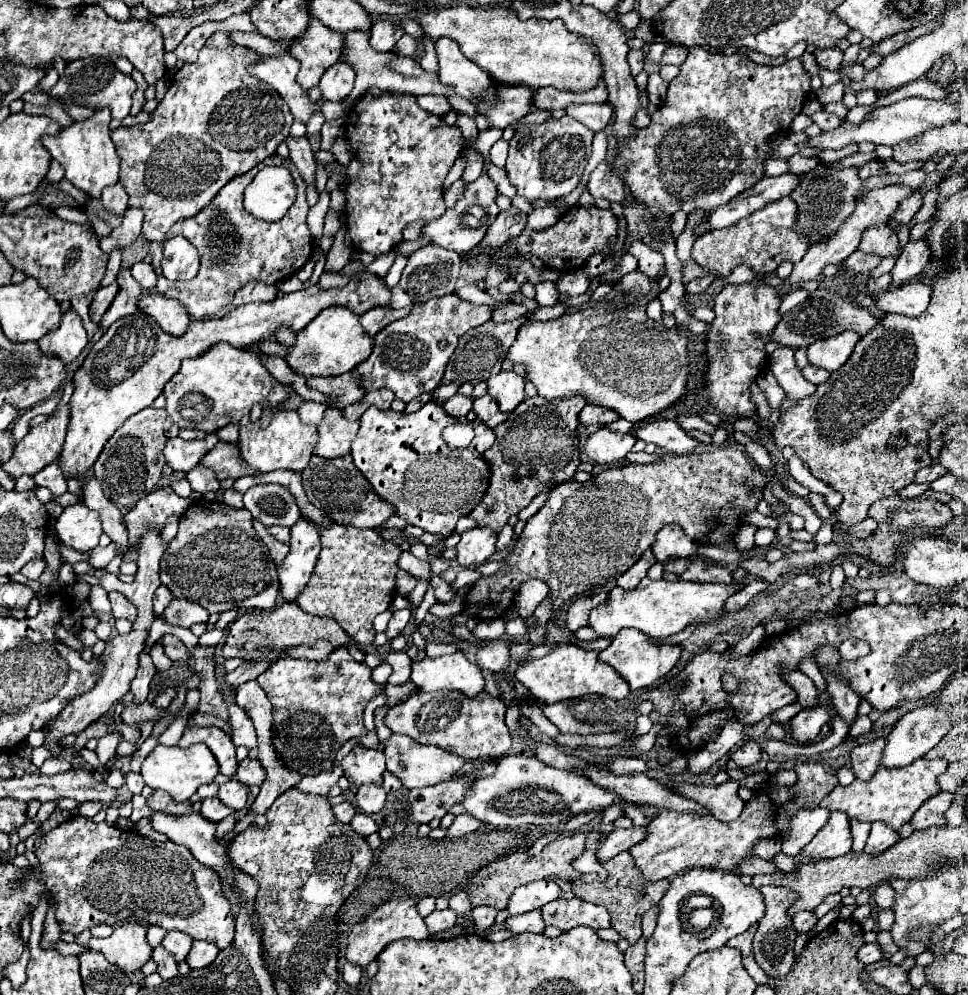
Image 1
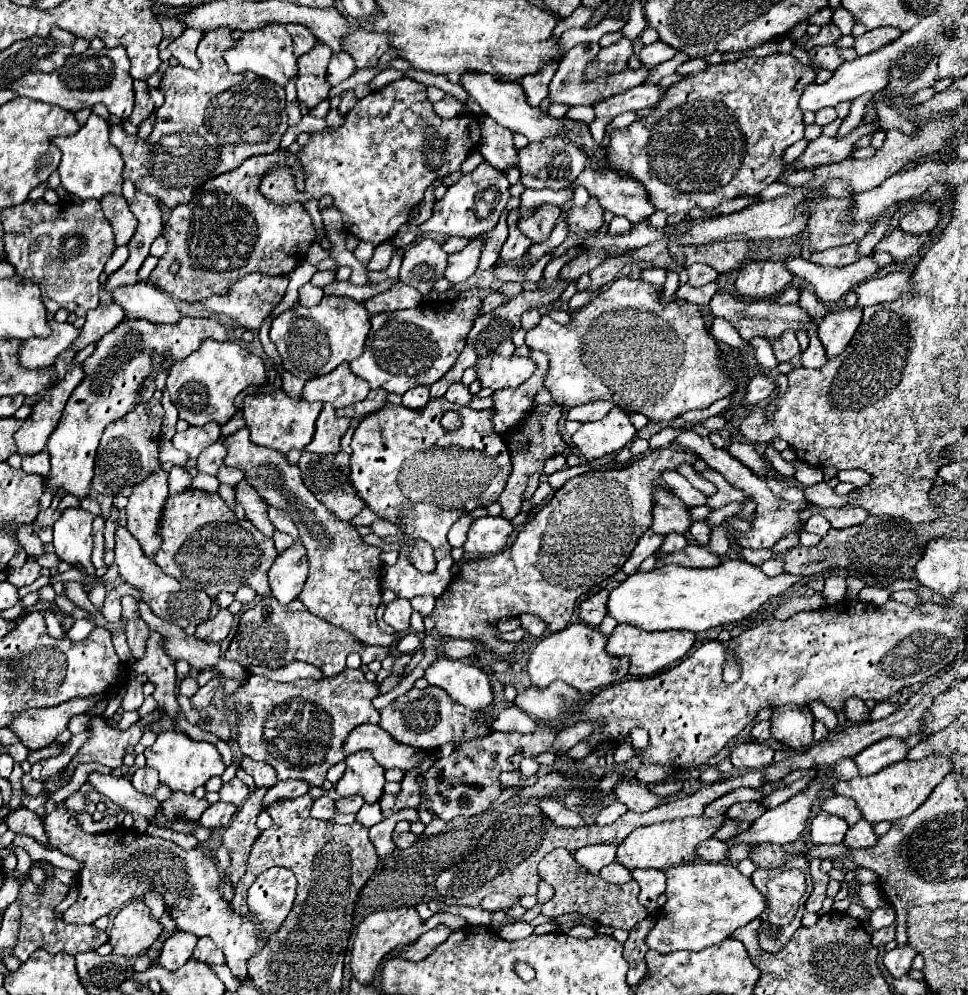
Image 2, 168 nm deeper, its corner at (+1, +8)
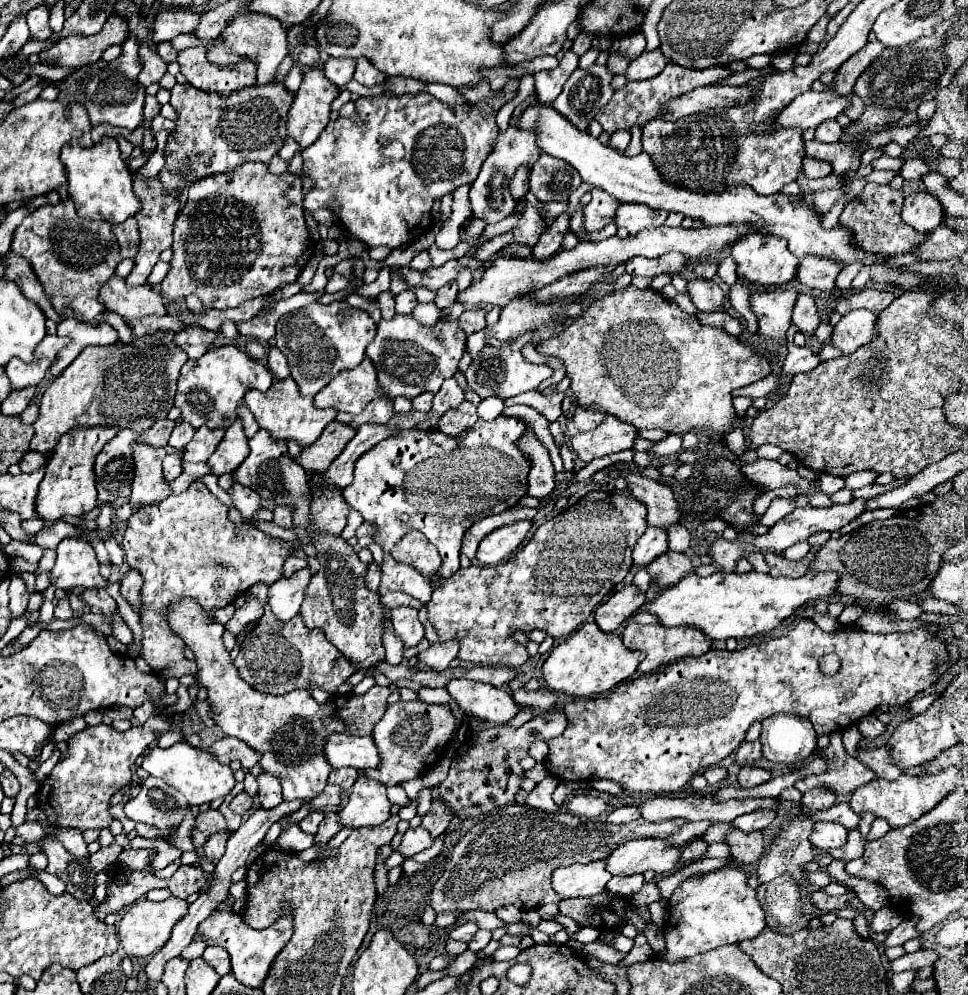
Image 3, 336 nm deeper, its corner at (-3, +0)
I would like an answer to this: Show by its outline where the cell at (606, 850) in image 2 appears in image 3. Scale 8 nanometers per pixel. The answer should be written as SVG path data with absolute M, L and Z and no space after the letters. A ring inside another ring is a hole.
M605 860L591 864L571 864L553 872L553 888L561 900L595 896L605 890L611 874L605 870Z

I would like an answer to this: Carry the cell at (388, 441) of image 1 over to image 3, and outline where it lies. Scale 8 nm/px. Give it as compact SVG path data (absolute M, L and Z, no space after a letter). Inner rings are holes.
M499 416L491 422L477 420L473 428L465 430L459 436L447 436L439 430L423 432L423 430L403 430L397 436L381 440L375 448L363 454L355 464L355 480L351 486L343 490L343 498L351 508L361 512L363 520L377 526L373 540L383 548L383 564L381 564L381 586L379 594L387 592L407 592L413 598L419 598L423 604L431 600L429 578L423 576L417 569L407 564L401 564L391 558L389 550L411 530L419 530L427 536L427 540L437 548L439 556L443 556L443 564L437 574L443 578L453 576L459 570L461 556L461 538L469 526L481 518L491 514L501 514L507 508L517 506L517 502L527 494L527 472L531 470L531 462L523 456L517 446L519 436L527 430L523 418Z

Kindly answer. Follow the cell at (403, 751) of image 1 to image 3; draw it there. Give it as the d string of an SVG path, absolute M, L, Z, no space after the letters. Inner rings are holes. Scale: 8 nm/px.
M331 734L327 736L327 744L323 746L323 754L331 768L351 766L357 770L375 768L379 764L377 748L371 736L347 736L347 734Z

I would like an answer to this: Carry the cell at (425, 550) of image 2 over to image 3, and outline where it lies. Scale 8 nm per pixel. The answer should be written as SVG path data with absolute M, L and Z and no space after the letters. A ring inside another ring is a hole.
M589 492L579 498L575 504L567 506L559 518L551 518L541 524L533 538L515 554L515 558L497 566L469 566L461 568L451 578L439 578L436 571L440 568L440 556L433 544L421 532L409 532L401 542L391 548L391 556L399 562L411 564L422 572L438 579L438 587L431 600L427 602L429 622L437 630L439 640L459 642L457 658L463 662L479 666L513 666L519 668L527 658L527 648L515 642L513 634L517 630L529 634L533 630L545 630L553 638L565 638L577 630L589 614L607 600L611 590L623 582L627 572L633 566L633 546L647 530L647 508L635 500L631 494L621 492Z

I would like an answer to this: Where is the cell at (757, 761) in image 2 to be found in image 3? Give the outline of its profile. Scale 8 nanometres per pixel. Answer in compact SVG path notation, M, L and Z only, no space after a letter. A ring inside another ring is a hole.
M745 766L741 768L739 776L737 776L737 782L741 788L755 788L757 784L763 784L771 778L771 772L769 770L763 770L763 768L755 768L755 766Z

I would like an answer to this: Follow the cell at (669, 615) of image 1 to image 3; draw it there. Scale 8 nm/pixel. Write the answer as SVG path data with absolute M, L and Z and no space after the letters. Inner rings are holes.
M715 572L707 578L699 578L697 574L685 576L675 586L665 588L655 602L647 604L647 612L659 616L659 624L663 626L695 626L701 628L709 638L751 638L755 634L765 634L777 628L783 620L787 620L799 606L811 600L831 600L837 594L837 572L821 572L821 574L805 574L801 578L789 576L771 576L761 572L747 574L723 574Z

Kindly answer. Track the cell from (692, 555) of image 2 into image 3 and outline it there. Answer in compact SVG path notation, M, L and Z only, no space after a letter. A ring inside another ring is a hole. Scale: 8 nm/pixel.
M669 550L651 562L647 566L647 572L651 574L651 584L657 584L657 590L661 592L663 588L677 584L685 574L693 572L693 566L685 554Z

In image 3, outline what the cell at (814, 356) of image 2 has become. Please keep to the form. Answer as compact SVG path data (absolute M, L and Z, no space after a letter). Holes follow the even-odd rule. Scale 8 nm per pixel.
M799 294L799 300L795 302L795 308L793 308L793 324L803 334L813 334L815 332L815 328L819 326L819 316L817 316L813 296Z

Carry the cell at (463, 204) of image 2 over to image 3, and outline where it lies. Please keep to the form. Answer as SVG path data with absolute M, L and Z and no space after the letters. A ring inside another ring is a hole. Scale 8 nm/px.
M531 94L525 98L525 102L521 102L519 106L515 106L515 112L509 120L509 126L505 132L499 134L497 138L497 144L495 144L495 150L487 156L487 160L483 162L483 168L479 170L475 182L471 184L471 190L469 190L469 198L471 198L471 208L473 208L473 218L483 218L487 220L489 224L495 224L495 222L501 222L503 218L507 218L513 208L515 208L515 200L511 198L511 192L509 192L509 180L513 178L515 170L519 166L523 168L531 168L537 158L539 158L539 148L535 146L535 132L523 132L523 130L517 130L515 128L515 120L519 116L519 112L523 112L523 108L527 108L527 104L539 104L537 96Z

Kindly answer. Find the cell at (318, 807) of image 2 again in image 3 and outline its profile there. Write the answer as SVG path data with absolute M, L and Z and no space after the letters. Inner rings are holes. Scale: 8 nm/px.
M313 810L313 812L309 812L307 818L303 818L303 820L299 822L299 828L301 828L303 832L307 832L307 834L315 834L321 820L323 820L323 814L321 814L319 810Z

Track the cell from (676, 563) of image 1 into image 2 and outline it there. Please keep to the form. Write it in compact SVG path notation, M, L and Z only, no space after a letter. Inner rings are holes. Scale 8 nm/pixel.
M667 534L667 536L665 536L665 542L663 542L663 546L661 546L659 552L663 552L663 554L681 552L685 546L687 546L685 536L681 536L681 534Z

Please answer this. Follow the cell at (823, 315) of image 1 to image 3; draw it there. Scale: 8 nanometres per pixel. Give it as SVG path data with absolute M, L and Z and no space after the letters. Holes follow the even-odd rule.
M689 280L687 292L699 312L713 312L725 306L725 294L713 280Z

